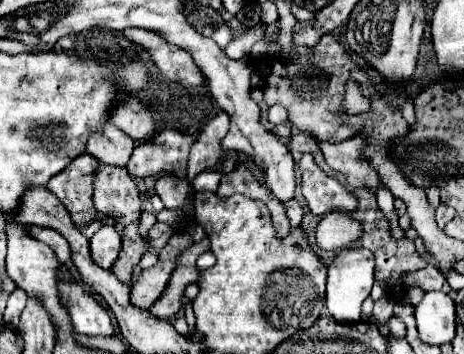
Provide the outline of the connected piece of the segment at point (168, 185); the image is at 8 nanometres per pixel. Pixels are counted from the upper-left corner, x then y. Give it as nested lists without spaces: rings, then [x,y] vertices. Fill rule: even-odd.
[[[160,176],[156,182],[156,194],[162,198],[166,208],[182,208],[186,196],[190,194],[188,182],[186,180],[178,180],[174,176]]]

